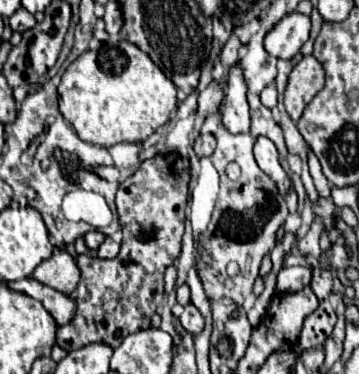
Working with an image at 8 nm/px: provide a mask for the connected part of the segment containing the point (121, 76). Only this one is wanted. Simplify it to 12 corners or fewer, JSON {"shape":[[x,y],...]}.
{"shape":[[127,41],[63,73],[59,111],[101,147],[139,143],[177,107]]}

